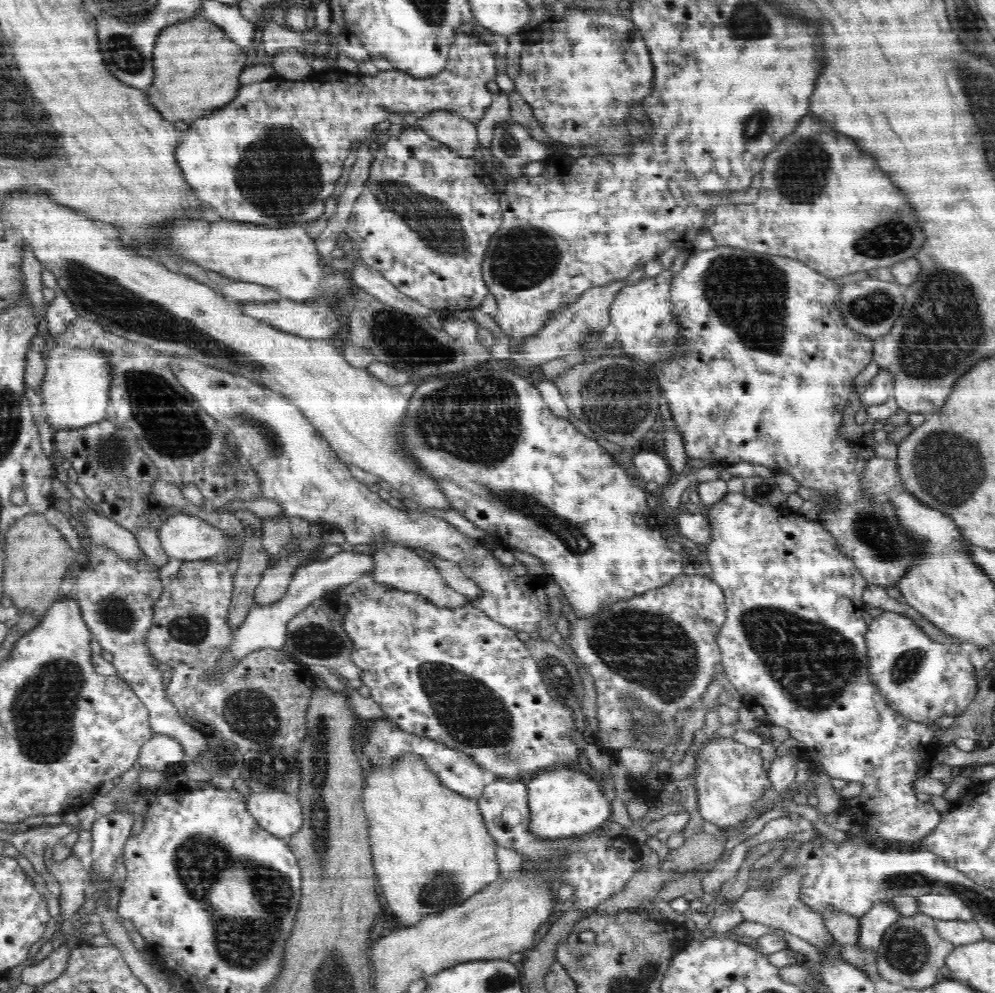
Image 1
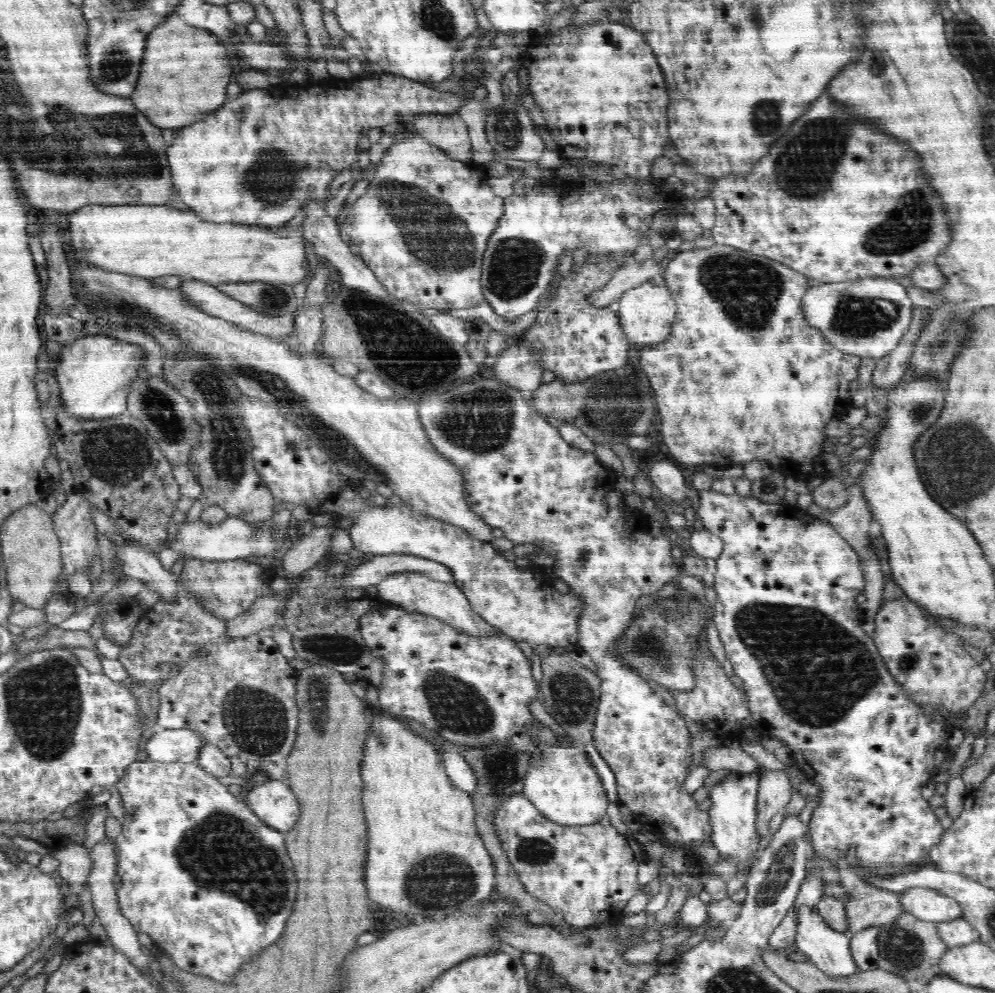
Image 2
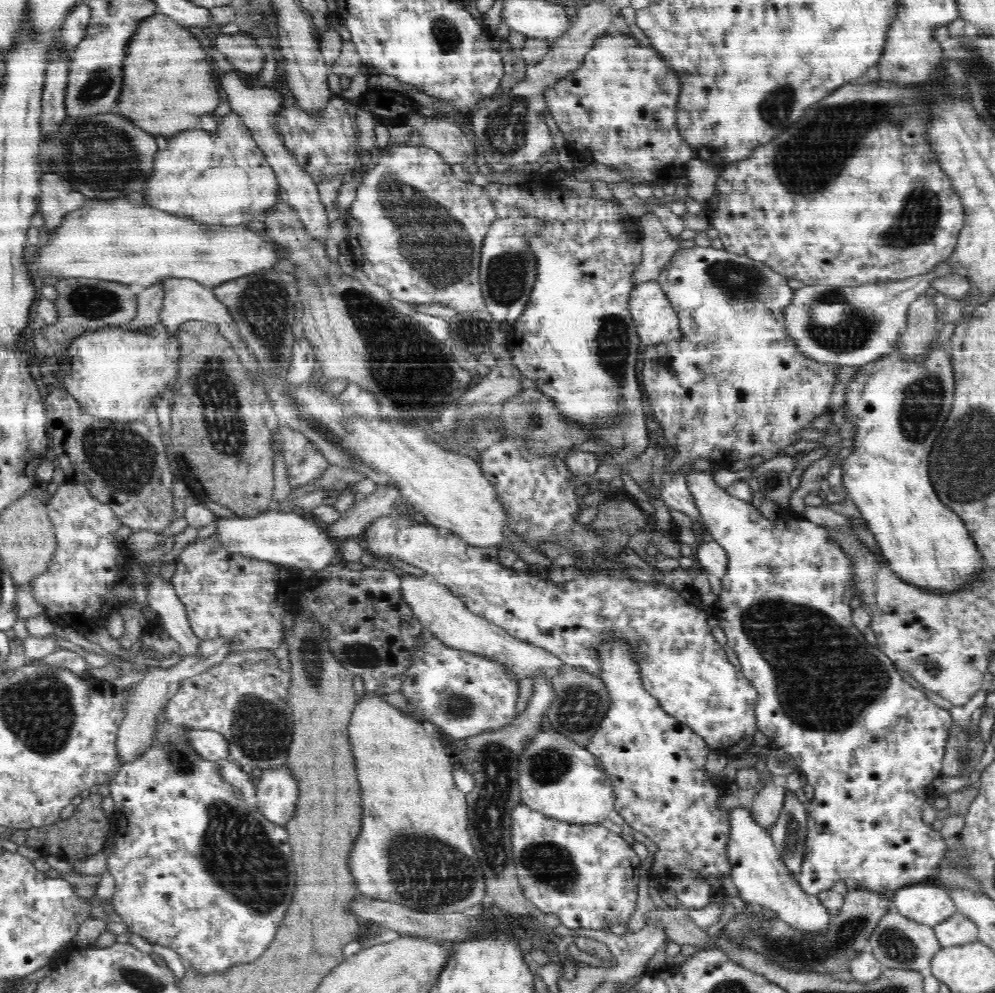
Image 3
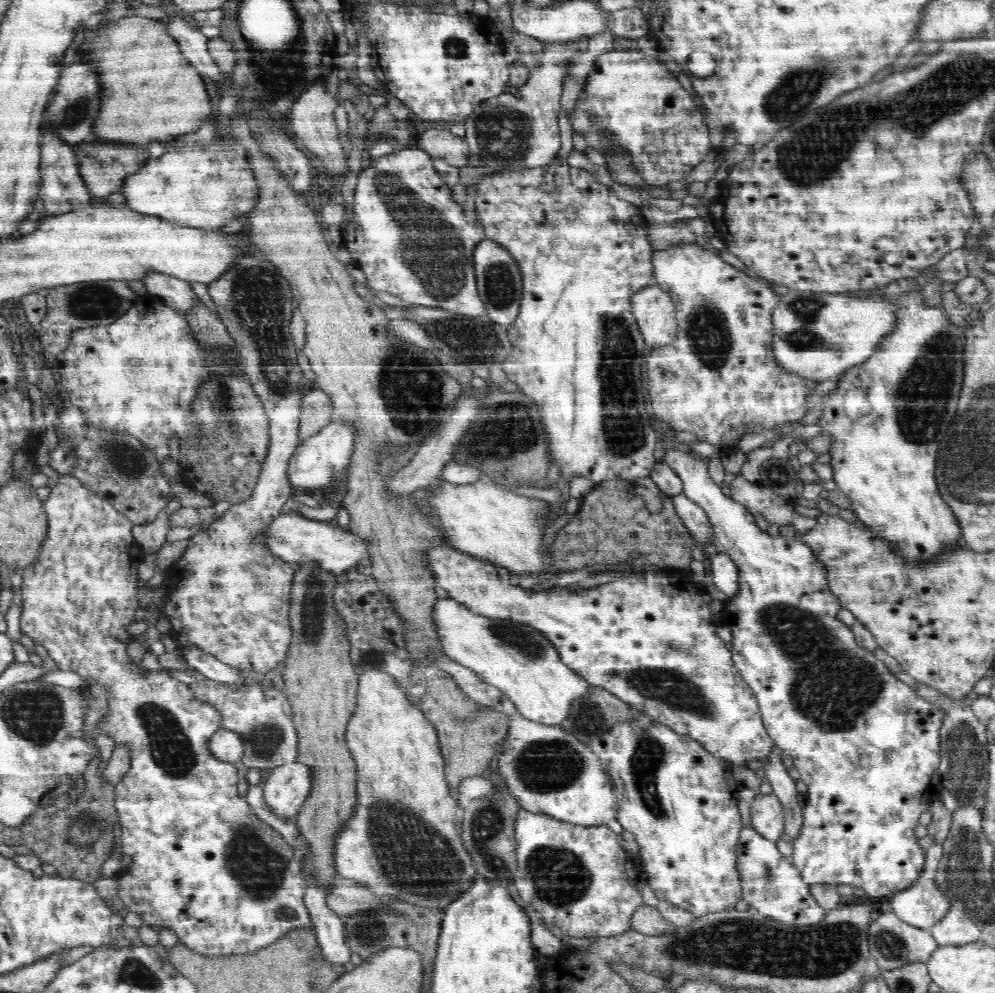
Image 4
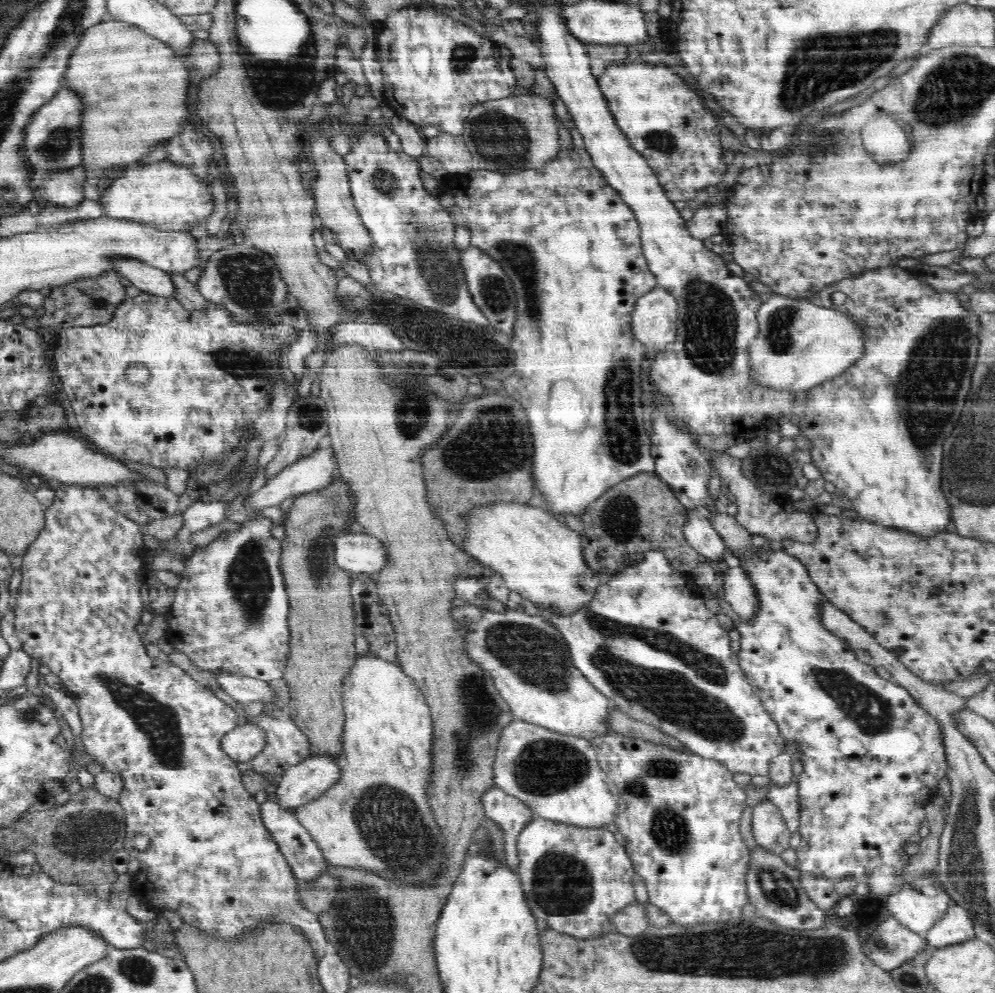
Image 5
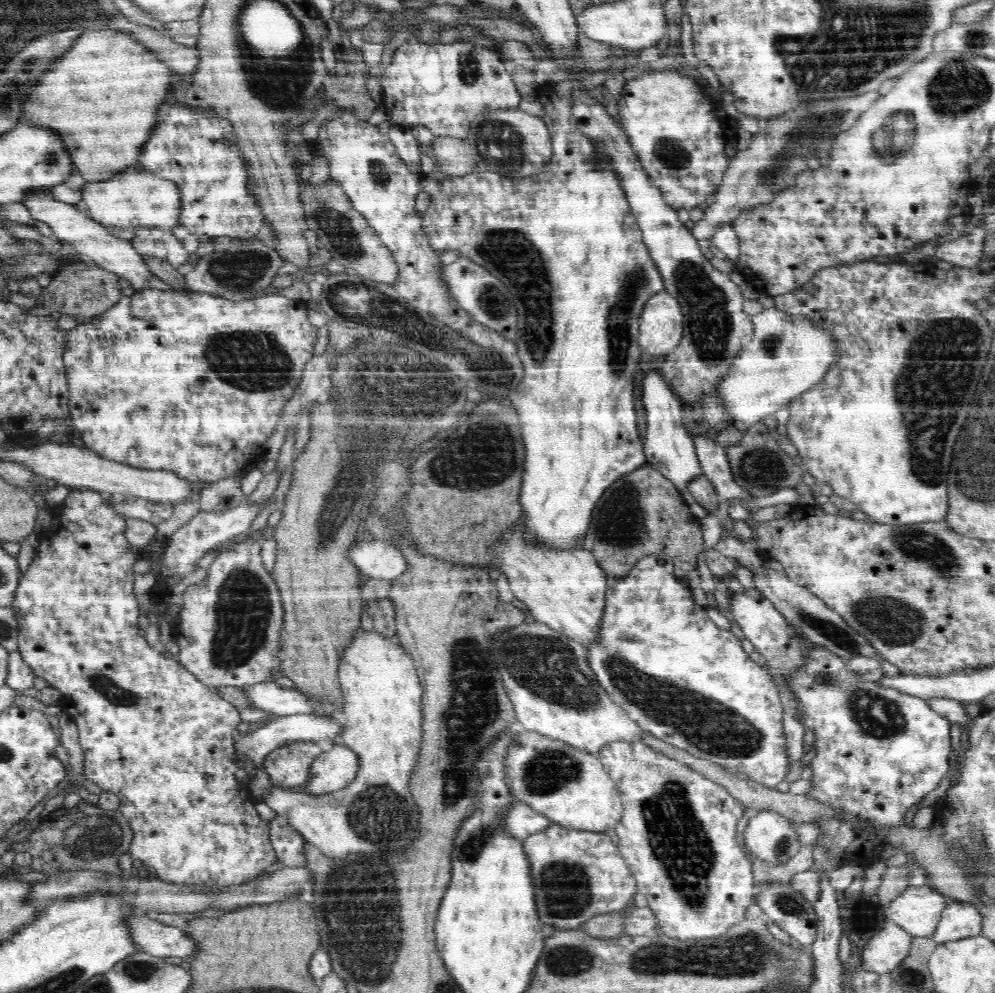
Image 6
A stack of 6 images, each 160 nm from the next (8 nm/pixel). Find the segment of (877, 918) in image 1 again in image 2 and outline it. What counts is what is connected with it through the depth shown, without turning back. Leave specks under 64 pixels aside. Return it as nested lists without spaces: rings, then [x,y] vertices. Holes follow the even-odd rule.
[[[870,926],[851,936],[851,953],[858,970],[862,972],[879,968],[880,955],[877,939],[879,928],[880,926]]]

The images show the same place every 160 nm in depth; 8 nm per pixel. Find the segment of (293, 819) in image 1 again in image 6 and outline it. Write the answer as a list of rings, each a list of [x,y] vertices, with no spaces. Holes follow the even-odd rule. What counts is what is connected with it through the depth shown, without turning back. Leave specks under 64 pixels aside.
[[[346,745],[326,746],[310,764],[306,788],[312,795],[325,795],[346,788],[358,774],[358,755]]]

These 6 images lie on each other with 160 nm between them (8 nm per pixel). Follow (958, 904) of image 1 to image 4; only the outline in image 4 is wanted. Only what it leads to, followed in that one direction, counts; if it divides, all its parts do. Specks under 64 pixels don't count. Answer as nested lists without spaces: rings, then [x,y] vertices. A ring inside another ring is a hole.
[[[933,844],[927,851],[924,866],[918,879],[916,879],[908,888],[893,893],[889,896],[890,906],[893,911],[903,920],[906,924],[916,928],[931,928],[936,924],[950,909],[950,899],[939,889],[936,884],[935,876],[938,864],[943,855],[943,845]]]

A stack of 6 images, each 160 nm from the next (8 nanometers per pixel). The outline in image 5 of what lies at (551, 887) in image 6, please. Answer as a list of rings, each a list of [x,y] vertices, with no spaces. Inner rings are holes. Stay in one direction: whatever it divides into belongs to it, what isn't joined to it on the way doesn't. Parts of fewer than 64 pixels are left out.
[[[532,818],[520,832],[518,840],[518,875],[524,897],[536,918],[546,920],[550,929],[579,939],[589,939],[614,932],[613,919],[622,907],[636,902],[634,896],[635,870],[625,851],[607,827],[584,828],[568,823],[557,823],[544,818]]]

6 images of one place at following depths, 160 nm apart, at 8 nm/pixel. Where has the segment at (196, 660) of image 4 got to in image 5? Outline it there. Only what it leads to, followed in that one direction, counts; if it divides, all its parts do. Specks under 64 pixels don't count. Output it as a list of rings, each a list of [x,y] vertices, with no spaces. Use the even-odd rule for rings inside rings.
[[[221,673],[215,676],[220,688],[227,692],[238,703],[248,705],[254,702],[274,702],[276,692],[268,682],[256,680],[250,676]]]

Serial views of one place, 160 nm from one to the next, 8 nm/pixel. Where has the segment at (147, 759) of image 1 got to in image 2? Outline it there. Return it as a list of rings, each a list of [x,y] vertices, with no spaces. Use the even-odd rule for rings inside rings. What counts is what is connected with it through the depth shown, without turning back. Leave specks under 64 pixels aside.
[[[158,729],[145,745],[148,758],[163,763],[196,763],[202,746],[200,733],[188,729]]]

